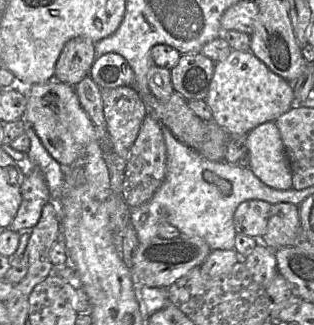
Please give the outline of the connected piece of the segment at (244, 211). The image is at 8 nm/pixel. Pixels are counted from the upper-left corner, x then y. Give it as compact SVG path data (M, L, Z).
M262 200L241 203L234 214L234 227L238 234L261 237L267 227L271 204Z

